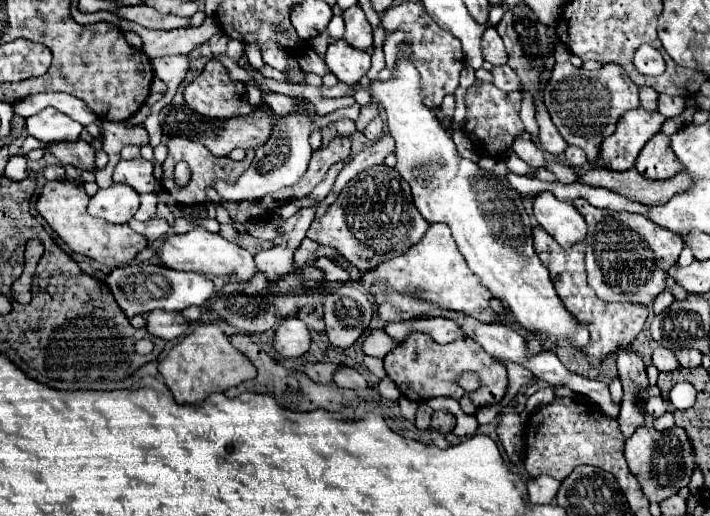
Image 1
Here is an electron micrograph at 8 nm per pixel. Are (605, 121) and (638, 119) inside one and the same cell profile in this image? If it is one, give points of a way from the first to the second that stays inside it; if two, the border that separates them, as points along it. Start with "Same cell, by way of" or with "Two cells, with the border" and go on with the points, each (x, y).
Two cells, with the border (600, 148), (606, 137), (610, 137), (611, 134), (615, 133), (618, 121), (624, 113), (641, 108)

